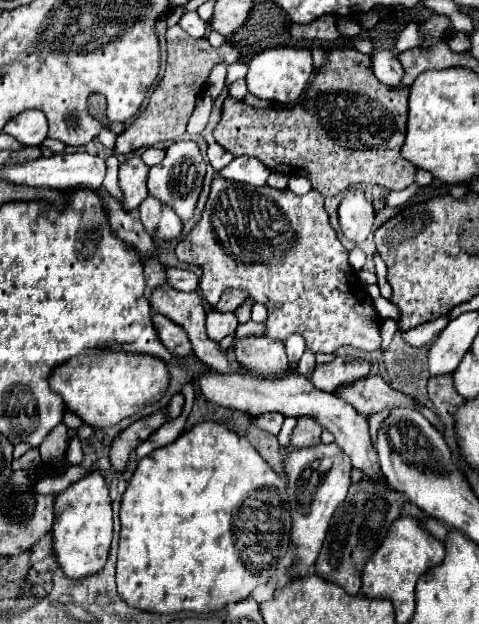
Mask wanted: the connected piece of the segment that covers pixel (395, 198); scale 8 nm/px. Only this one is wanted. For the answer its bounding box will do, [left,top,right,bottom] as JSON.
[386,184,422,206]

